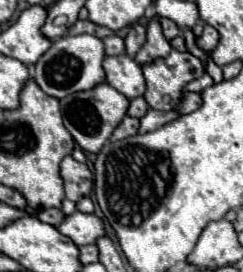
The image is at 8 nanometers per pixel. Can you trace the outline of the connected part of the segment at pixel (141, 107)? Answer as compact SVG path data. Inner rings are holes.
M136 97L136 99L132 99L130 101L130 109L128 109L128 115L130 117L144 117L146 115L146 111L148 111L148 103L144 101L144 97Z

